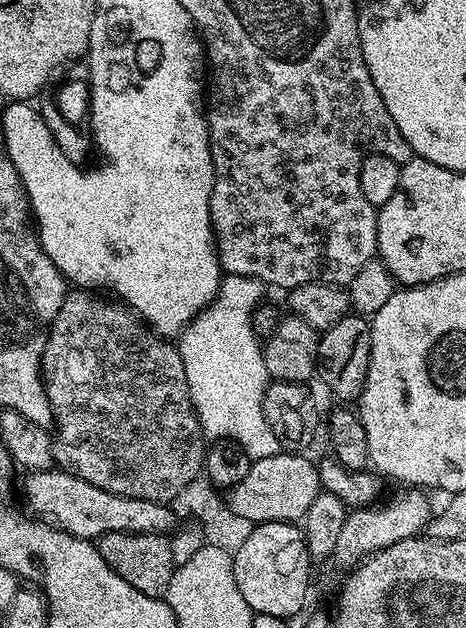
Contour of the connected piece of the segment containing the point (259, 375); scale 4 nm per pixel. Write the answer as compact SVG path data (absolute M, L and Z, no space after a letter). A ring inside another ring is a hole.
M226 275L222 278L222 286L218 289L218 294L214 297L214 301L203 309L197 317L191 321L190 326L180 334L180 356L184 359L184 375L188 375L188 387L192 395L192 403L196 415L200 419L200 427L206 438L214 441L233 441L235 445L240 445L242 450L254 461L259 461L265 457L276 455L280 451L280 446L276 435L272 431L272 427L268 427L268 419L264 419L264 395L268 378L266 376L266 364L262 358L263 346L260 344L260 338L253 331L253 313L256 312L258 306L267 300L268 287L257 277L241 277L240 275Z

